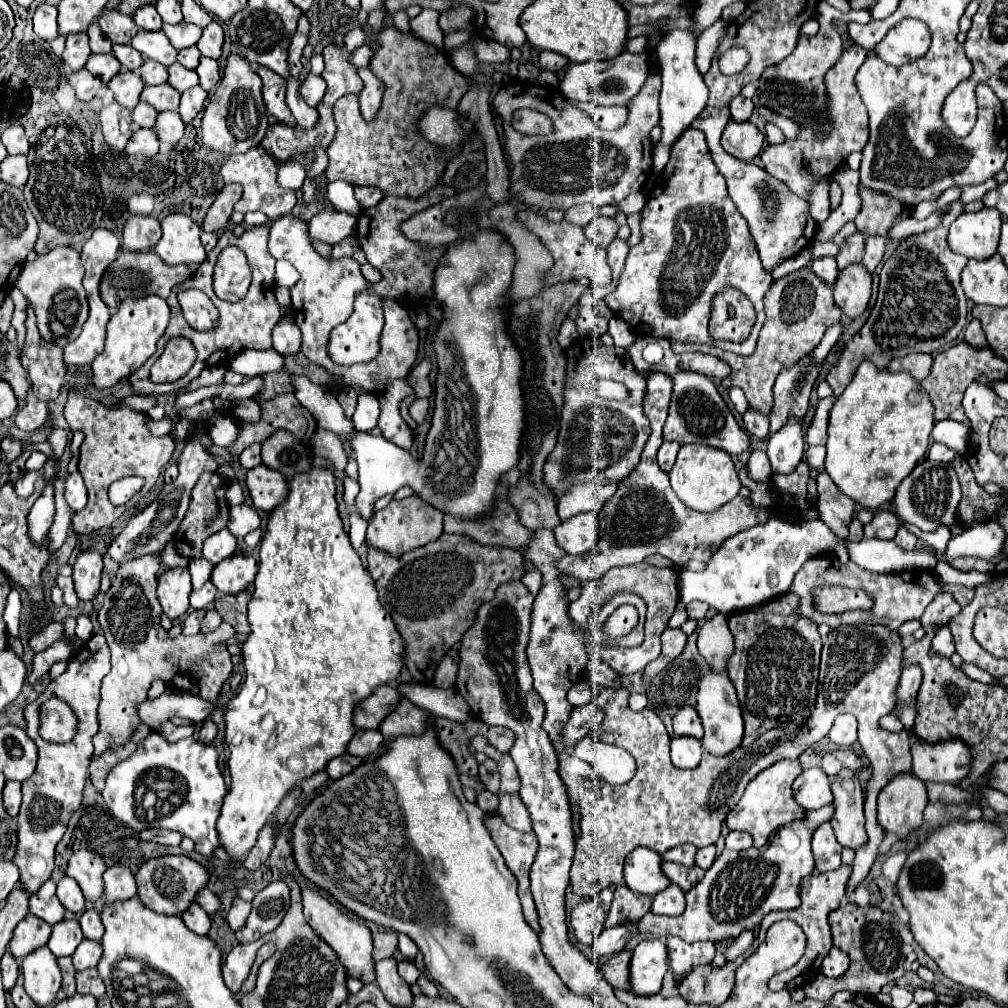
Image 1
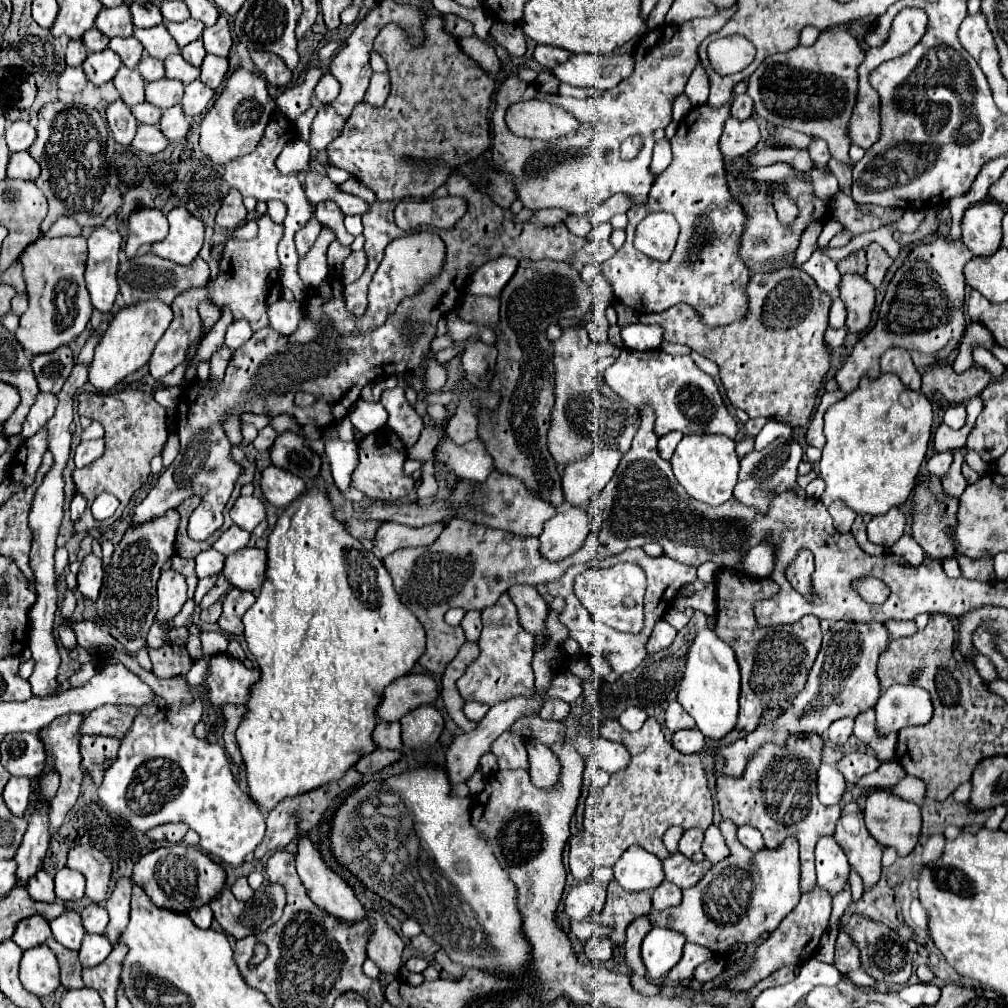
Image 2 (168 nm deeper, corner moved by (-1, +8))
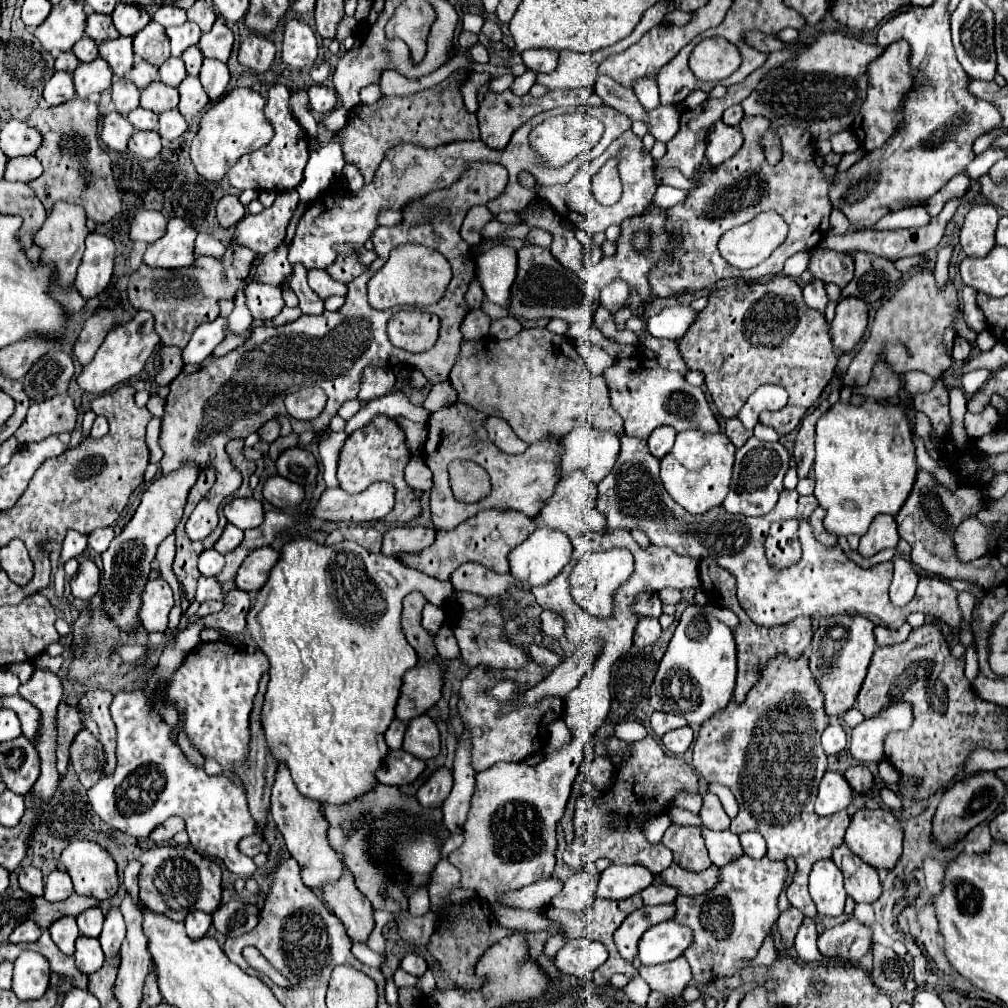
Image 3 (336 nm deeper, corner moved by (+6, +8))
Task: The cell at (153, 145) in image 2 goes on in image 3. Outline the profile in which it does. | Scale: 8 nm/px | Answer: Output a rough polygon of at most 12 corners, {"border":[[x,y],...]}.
{"border":[[134,132],[128,148],[140,158],[162,150],[158,132]]}

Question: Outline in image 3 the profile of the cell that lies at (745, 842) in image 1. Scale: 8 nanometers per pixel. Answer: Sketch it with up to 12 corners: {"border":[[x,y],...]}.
{"border":[[758,832],[740,834],[746,856],[766,856],[766,842]]}

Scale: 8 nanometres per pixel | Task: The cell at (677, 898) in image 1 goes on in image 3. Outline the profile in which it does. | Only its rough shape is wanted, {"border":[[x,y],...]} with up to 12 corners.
{"border":[[652,882],[642,890],[646,906],[670,904],[678,890],[664,882]]}

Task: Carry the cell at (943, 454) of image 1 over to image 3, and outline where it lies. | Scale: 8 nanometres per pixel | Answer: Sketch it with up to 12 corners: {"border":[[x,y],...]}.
{"border":[[988,404],[982,412],[964,414],[970,438],[982,438],[1000,428],[1002,416]]}

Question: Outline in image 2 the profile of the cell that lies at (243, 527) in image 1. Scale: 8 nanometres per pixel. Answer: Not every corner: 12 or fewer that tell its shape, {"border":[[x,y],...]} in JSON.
{"border":[[239,496],[231,518],[253,532],[265,520],[265,506],[255,496]]}

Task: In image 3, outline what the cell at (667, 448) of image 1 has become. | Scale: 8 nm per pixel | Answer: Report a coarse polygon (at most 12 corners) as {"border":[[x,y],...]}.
{"border":[[658,426],[648,438],[652,456],[672,450],[676,430]]}

